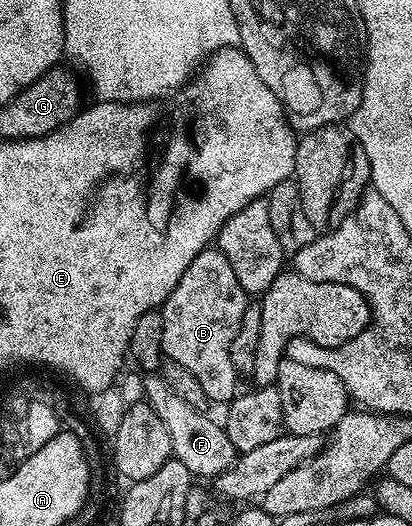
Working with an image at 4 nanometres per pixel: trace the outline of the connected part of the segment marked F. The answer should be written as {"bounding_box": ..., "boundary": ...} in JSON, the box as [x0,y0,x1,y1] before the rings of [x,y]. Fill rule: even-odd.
{"bounding_box":[144,372,238,480],"boundary":[[[152,372],[147,375],[144,382],[144,394],[147,404],[158,412],[158,420],[166,424],[166,432],[170,432],[170,444],[172,445],[172,457],[177,458],[194,476],[200,474],[208,480],[215,479],[217,474],[229,470],[232,463],[238,457],[238,451],[234,444],[230,444],[230,436],[226,436],[223,425],[212,418],[207,418],[204,410],[194,408],[182,400],[182,396],[173,394],[172,389],[166,384],[166,380],[159,373]]]}

